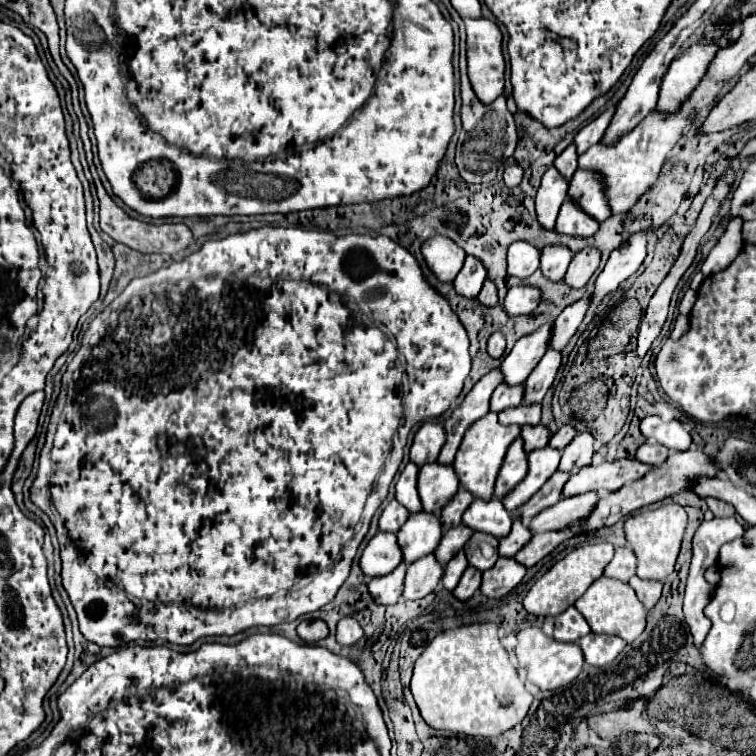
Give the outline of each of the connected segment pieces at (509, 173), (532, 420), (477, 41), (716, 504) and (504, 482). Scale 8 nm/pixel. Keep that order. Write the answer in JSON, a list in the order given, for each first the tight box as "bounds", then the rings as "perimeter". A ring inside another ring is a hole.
[{"bounds":[503,166,523,188],"perimeter":[[[507,166],[505,172],[503,172],[503,182],[505,182],[507,188],[519,186],[521,178],[523,178],[523,168],[521,166]]]},{"bounds":[499,404,541,426],"perimeter":[[[521,404],[519,408],[509,408],[499,412],[499,424],[505,424],[505,426],[509,424],[537,426],[539,420],[541,420],[541,404],[531,404],[531,406]]]},{"bounds":[465,18,505,104],"perimeter":[[[465,18],[465,28],[467,28],[467,76],[471,80],[475,96],[483,104],[491,104],[497,96],[503,94],[503,72],[505,72],[505,62],[503,62],[503,52],[501,52],[501,30],[497,28],[495,22],[487,18]]]},{"bounds":[705,498,735,516],"perimeter":[[[705,498],[705,502],[707,502],[709,510],[711,510],[713,514],[717,514],[717,516],[731,516],[731,514],[735,514],[735,508],[733,508],[731,504],[723,502],[723,500],[717,500],[717,498]]]},{"bounds":[495,438,527,498],"perimeter":[[[515,438],[507,448],[507,458],[503,458],[503,466],[499,470],[499,478],[495,480],[495,496],[503,498],[517,482],[521,482],[527,474],[527,452],[523,450],[523,440]]]}]

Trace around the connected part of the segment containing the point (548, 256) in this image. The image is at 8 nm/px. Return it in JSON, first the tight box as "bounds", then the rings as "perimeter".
{"bounds":[539,246,573,282],"perimeter":[[[545,246],[541,250],[541,266],[539,268],[547,280],[559,282],[565,276],[571,258],[573,258],[573,254],[565,246]]]}

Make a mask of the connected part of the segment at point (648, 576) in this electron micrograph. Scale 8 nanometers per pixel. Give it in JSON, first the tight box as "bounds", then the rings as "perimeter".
{"bounds":[625,504,687,580],"perimeter":[[[663,504],[655,510],[641,510],[625,520],[625,538],[631,542],[639,560],[637,576],[643,580],[663,580],[673,572],[681,538],[687,526],[687,514],[679,504]]]}

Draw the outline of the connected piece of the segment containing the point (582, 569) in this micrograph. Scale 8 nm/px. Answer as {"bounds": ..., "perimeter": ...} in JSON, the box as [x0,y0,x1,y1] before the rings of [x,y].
{"bounds":[523,542,613,616],"perimeter":[[[601,542],[601,544],[583,544],[577,546],[575,550],[571,550],[565,558],[557,560],[527,592],[523,606],[529,614],[535,616],[557,616],[563,610],[567,610],[569,606],[575,604],[575,600],[591,586],[591,582],[595,582],[605,566],[611,562],[613,558],[613,544],[609,542]]]}

